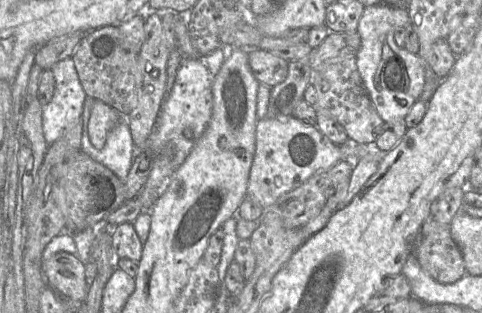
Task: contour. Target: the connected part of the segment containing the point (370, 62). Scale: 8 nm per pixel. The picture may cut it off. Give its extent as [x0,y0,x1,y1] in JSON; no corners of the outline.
[357,4,426,123]

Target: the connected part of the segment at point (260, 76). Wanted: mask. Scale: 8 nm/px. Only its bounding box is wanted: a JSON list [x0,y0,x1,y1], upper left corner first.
[248,51,289,87]

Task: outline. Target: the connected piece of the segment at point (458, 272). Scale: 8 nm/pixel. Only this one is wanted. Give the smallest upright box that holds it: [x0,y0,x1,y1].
[414,228,466,284]

